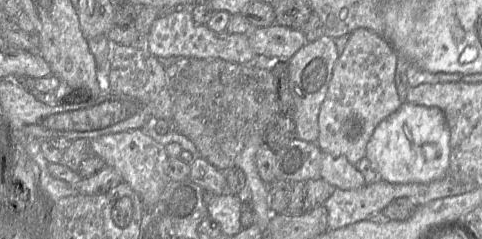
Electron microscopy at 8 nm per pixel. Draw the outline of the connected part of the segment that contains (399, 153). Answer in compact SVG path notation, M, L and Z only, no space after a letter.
M407 101L379 123L366 147L366 157L379 179L394 184L441 180L449 175L450 156L450 131L444 112Z

